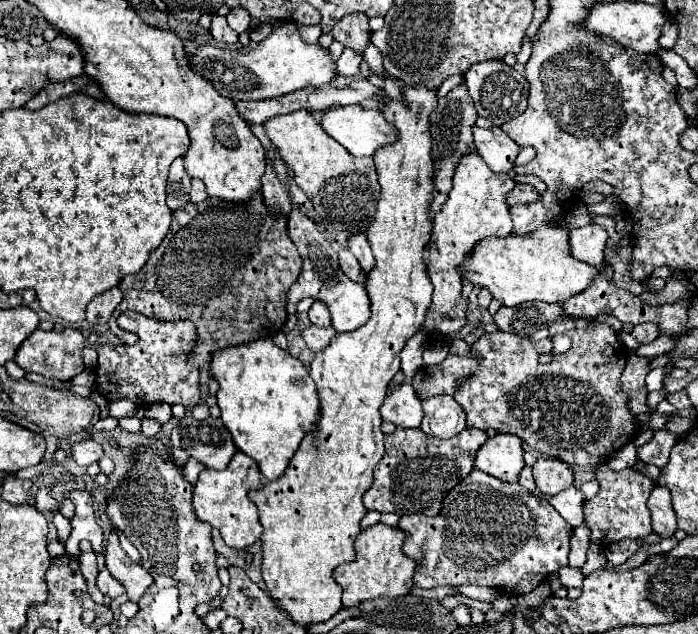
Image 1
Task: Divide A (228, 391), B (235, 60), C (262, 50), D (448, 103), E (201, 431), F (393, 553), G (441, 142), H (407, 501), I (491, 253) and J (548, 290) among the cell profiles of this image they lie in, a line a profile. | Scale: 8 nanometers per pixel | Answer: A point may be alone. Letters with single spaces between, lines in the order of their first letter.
A
B C
D G
E
F
H
I J

